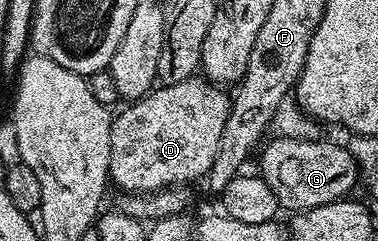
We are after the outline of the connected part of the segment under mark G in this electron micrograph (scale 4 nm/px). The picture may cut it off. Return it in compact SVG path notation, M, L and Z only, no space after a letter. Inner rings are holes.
M323 138L274 139L269 144L264 143L262 145L263 169L261 169L261 175L263 181L269 186L269 190L273 190L280 209L286 210L286 208L291 208L290 211L292 213L304 212L313 206L325 206L329 202L337 202L350 197L354 193L351 191L354 190L355 183L359 180L361 165L347 146L344 146L342 143L341 145L330 144L329 141L323 140Z

